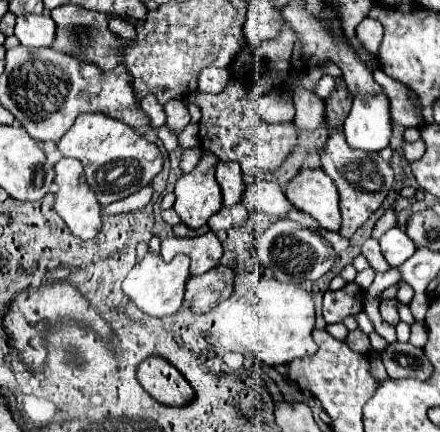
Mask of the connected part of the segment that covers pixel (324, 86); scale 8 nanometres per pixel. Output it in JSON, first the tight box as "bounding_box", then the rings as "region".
{"bounding_box":[314,75,334,100],"region":[[[322,75],[322,78],[316,84],[314,92],[320,99],[326,100],[334,89],[334,79],[330,75]]]}

